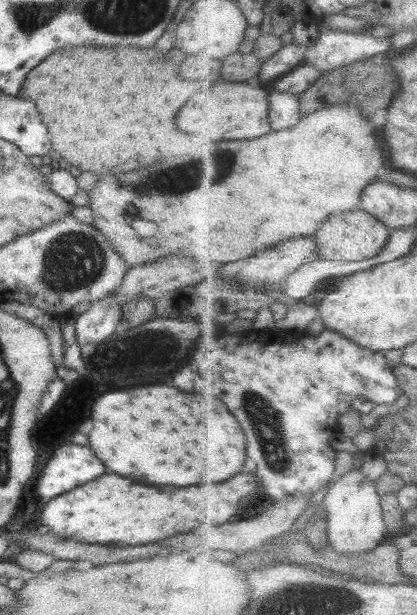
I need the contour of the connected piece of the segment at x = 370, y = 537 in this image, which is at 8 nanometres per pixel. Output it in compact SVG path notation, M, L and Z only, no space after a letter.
M352 469L348 473L338 478L333 486L329 489L328 494L322 502L324 508L329 513L329 532L331 547L333 547L338 554L364 554L364 552L372 552L374 548L382 546L389 541L391 532L388 528L387 517L383 509L383 496L378 492L376 480L371 480L364 477L360 469Z

